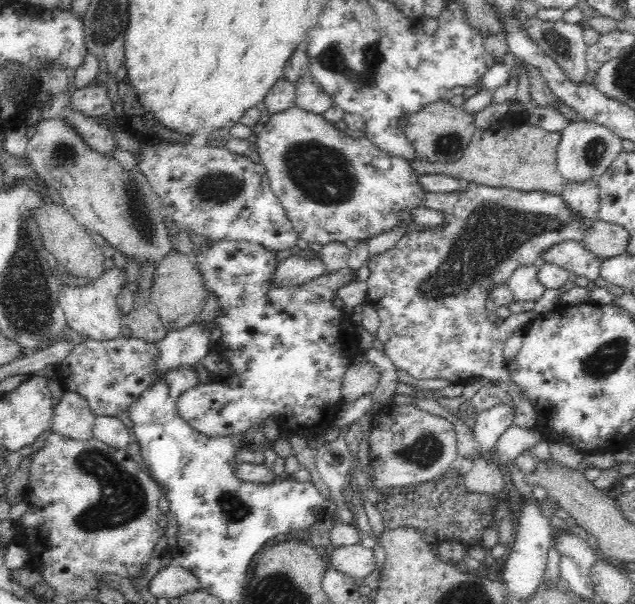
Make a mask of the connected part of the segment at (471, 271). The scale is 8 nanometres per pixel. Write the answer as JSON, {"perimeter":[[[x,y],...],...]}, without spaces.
{"perimeter":[[[465,181],[461,185],[464,185],[464,190],[457,189],[448,193],[425,191],[423,193],[424,197],[421,197],[421,207],[443,214],[443,224],[431,228],[423,227],[418,231],[411,230],[398,240],[391,249],[375,255],[368,254],[369,258],[366,266],[370,270],[370,275],[366,280],[367,293],[364,304],[372,306],[377,311],[380,318],[377,336],[381,346],[383,346],[383,353],[391,360],[396,372],[405,372],[415,380],[447,380],[450,384],[469,384],[477,374],[482,374],[483,378],[489,378],[494,382],[505,381],[508,379],[506,361],[503,357],[503,342],[505,340],[501,340],[501,336],[497,336],[495,325],[487,319],[489,313],[487,313],[485,303],[490,298],[490,292],[495,286],[506,284],[513,272],[518,268],[537,265],[539,258],[543,258],[543,254],[553,248],[555,244],[570,240],[582,242],[582,234],[588,227],[584,226],[577,217],[571,215],[571,211],[563,203],[563,198],[557,194],[541,191],[518,191],[507,187],[499,188],[479,184],[473,181]]]}

